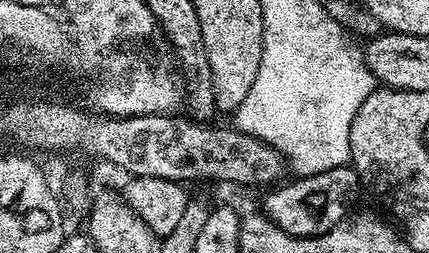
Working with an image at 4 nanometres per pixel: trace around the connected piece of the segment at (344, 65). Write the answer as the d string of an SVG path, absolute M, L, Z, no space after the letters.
M361 51L357 56L352 54L344 54L338 62L320 62L316 66L312 66L308 72L294 76L294 74L258 74L258 78L254 78L254 86L250 86L250 94L246 94L246 98L242 98L242 106L238 106L234 113L235 127L240 131L257 136L262 142L266 142L270 146L274 146L274 150L278 150L284 155L287 167L292 168L297 177L313 176L314 174L322 174L322 170L334 170L335 168L343 168L351 161L350 154L350 126L354 122L354 114L358 114L358 110L362 106L362 102L366 102L366 98L378 87L378 81L373 76L372 71L366 66L364 54Z

